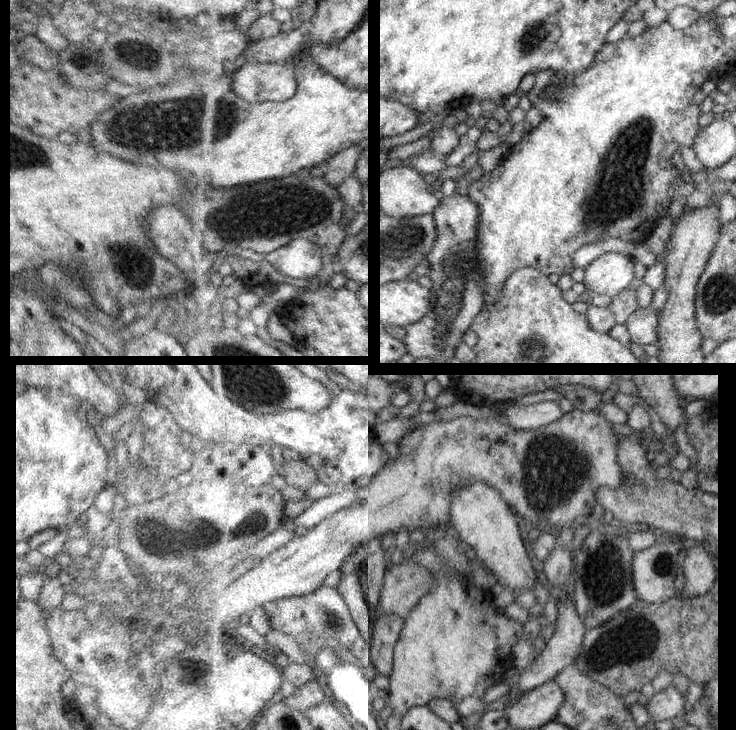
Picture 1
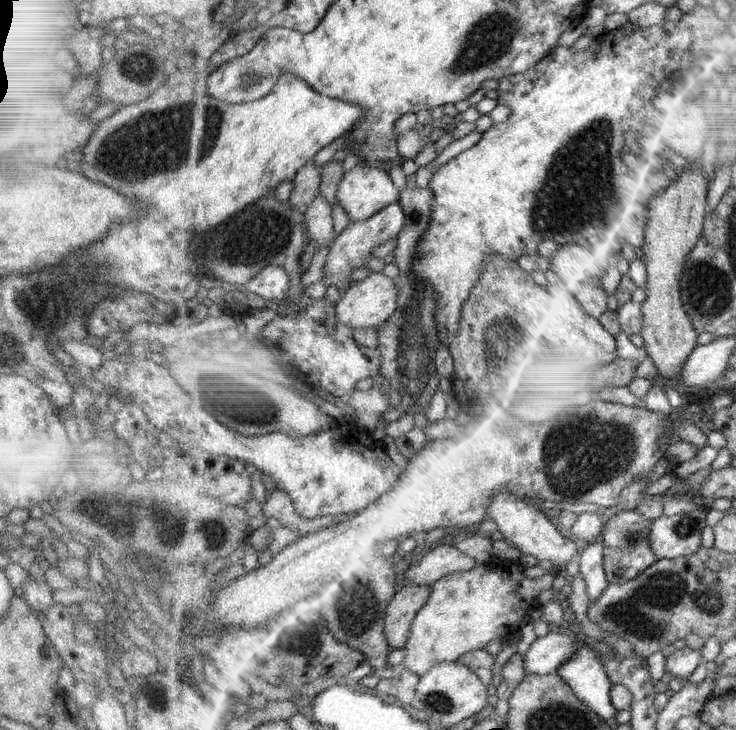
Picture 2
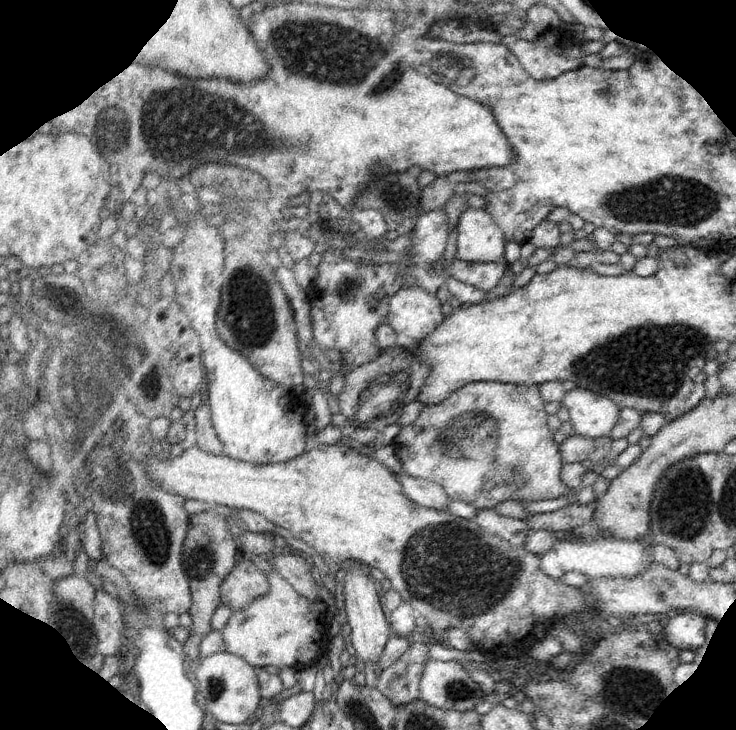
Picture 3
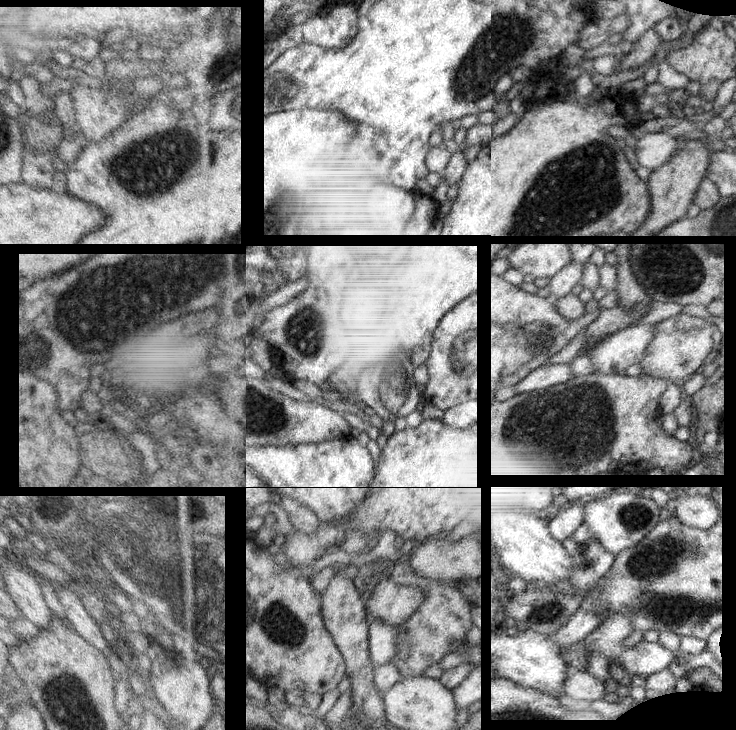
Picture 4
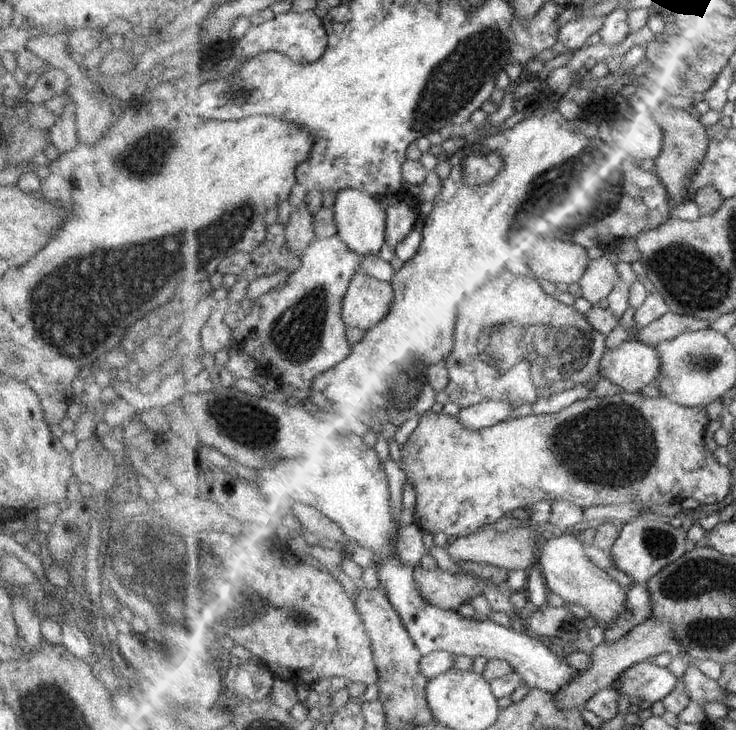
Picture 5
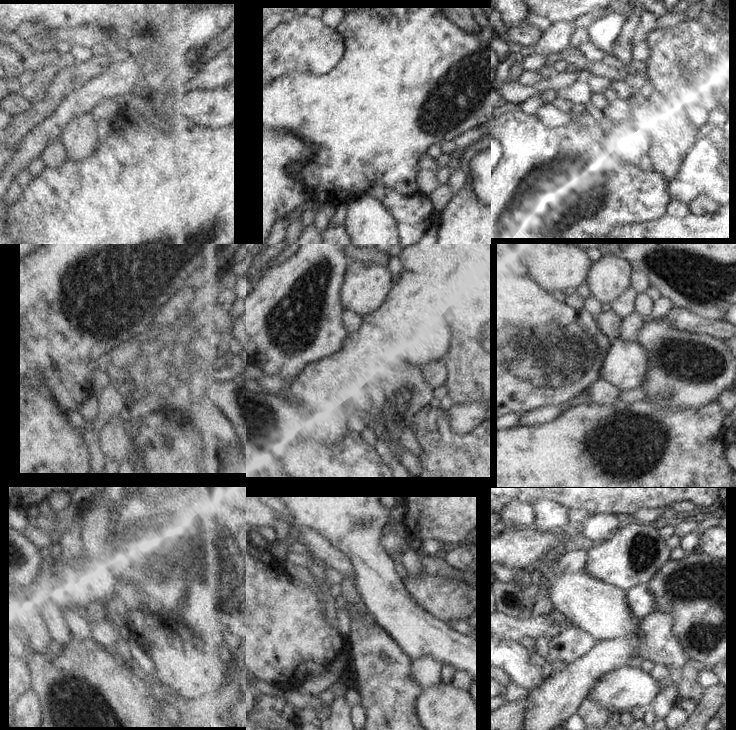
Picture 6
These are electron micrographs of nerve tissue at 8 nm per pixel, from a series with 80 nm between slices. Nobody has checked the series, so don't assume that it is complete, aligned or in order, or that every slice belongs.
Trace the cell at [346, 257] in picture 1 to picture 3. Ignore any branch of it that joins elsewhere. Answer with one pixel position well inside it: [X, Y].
[486, 278]

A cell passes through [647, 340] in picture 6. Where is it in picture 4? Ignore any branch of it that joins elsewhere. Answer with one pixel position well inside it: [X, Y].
[682, 345]

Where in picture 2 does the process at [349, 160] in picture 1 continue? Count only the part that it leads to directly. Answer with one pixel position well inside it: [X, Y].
[307, 183]

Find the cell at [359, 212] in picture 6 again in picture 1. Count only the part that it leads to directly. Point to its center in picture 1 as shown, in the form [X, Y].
[402, 193]

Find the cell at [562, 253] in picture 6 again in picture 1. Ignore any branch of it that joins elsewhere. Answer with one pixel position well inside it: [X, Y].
[610, 275]

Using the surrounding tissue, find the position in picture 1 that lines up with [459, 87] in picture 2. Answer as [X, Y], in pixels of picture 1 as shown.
[499, 86]

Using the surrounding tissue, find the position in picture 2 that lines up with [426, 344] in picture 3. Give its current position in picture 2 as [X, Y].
[398, 304]

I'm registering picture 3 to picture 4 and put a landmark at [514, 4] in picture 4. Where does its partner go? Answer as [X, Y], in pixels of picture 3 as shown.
[711, 180]

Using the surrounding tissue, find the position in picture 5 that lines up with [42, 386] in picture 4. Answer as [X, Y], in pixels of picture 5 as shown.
[28, 395]

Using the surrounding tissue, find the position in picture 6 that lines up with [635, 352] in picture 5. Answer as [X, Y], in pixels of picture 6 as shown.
[641, 354]

